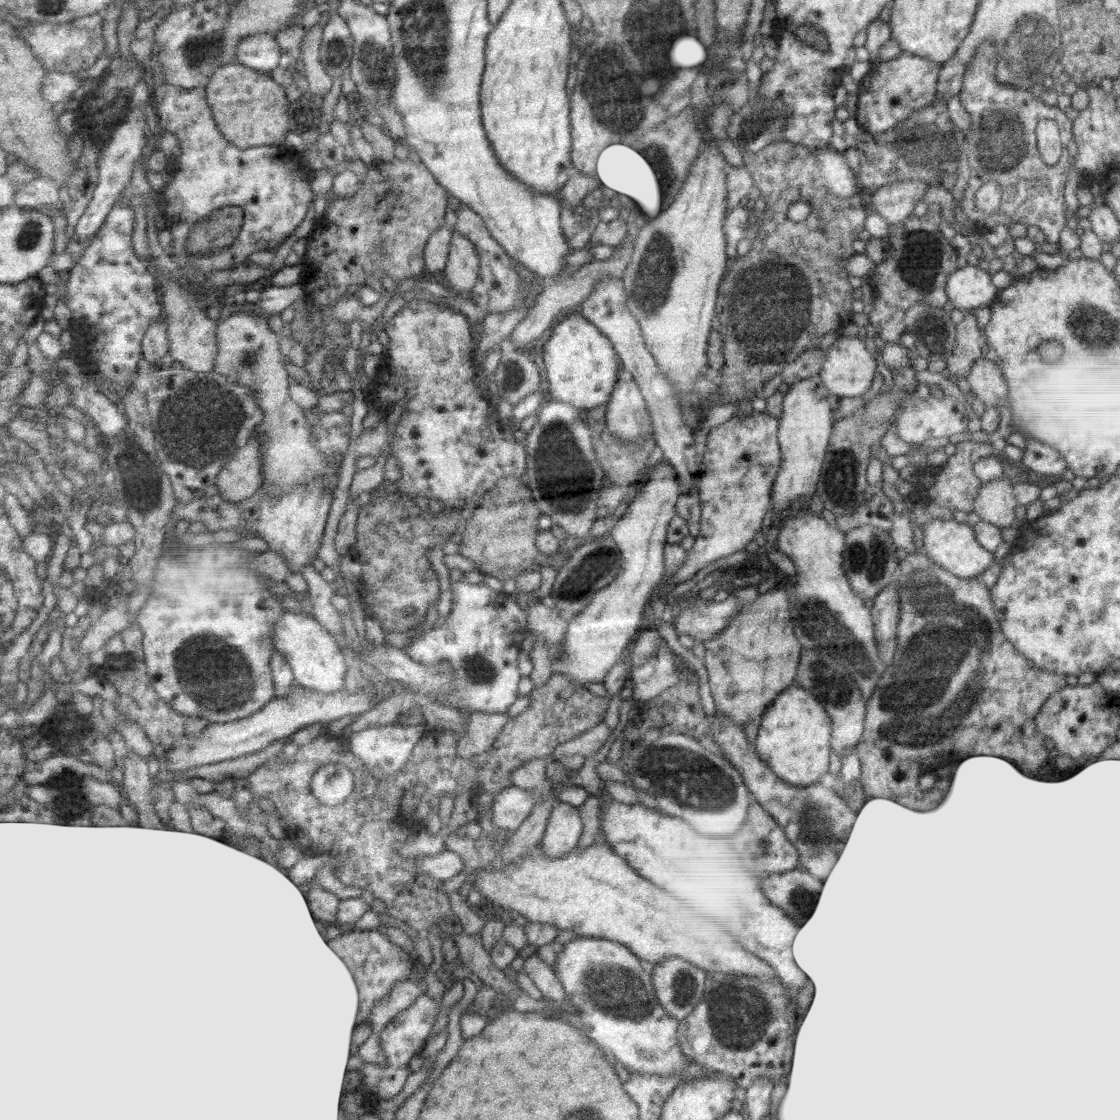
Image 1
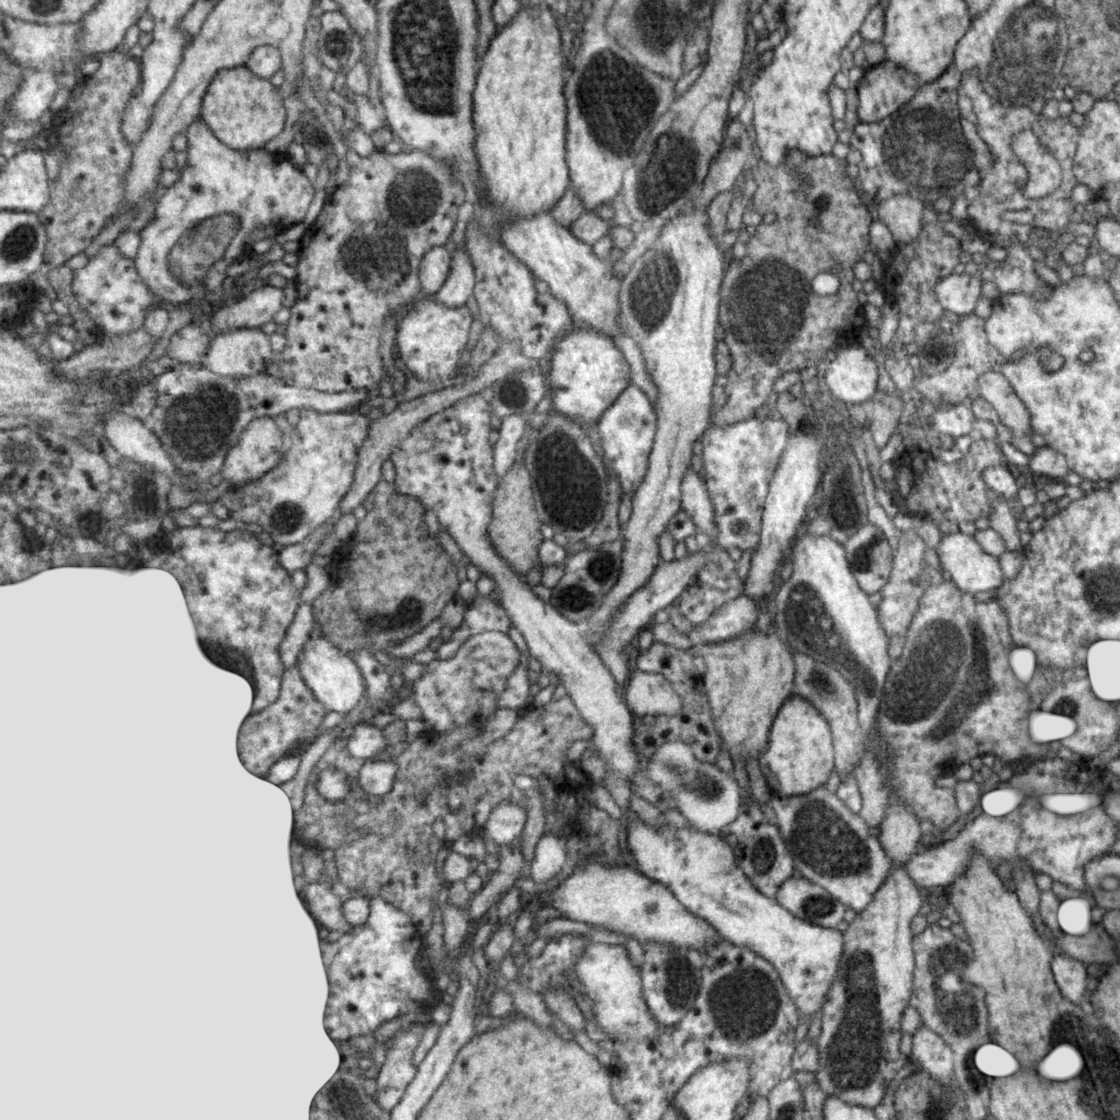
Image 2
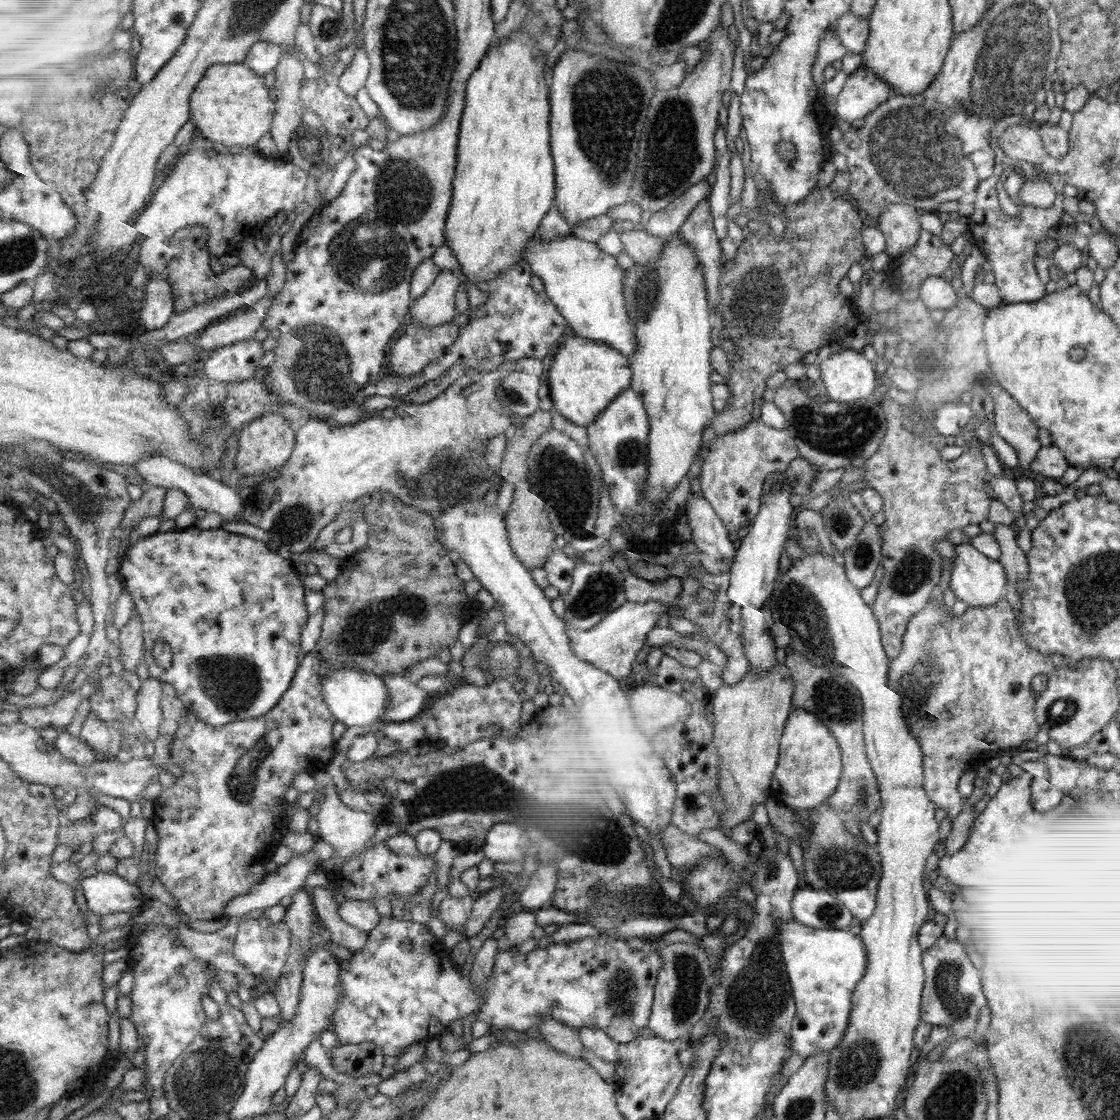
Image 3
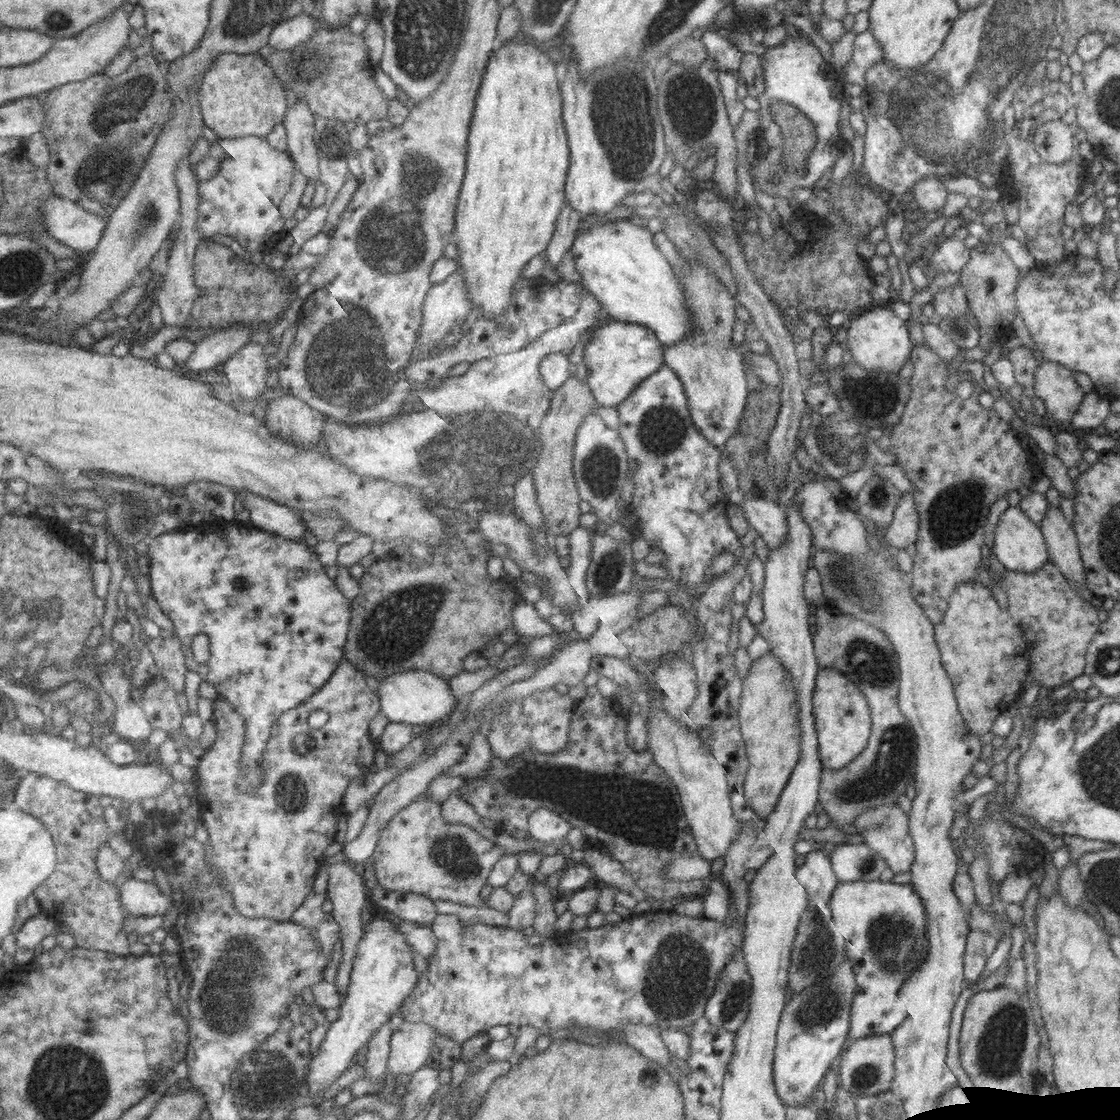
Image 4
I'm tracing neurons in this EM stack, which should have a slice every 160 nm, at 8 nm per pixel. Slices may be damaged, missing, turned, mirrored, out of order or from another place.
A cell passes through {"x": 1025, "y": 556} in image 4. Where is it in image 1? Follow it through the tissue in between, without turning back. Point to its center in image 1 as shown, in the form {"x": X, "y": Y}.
{"x": 951, "y": 543}

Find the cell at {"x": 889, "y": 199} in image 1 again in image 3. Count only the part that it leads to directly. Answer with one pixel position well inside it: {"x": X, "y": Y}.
{"x": 899, "y": 223}

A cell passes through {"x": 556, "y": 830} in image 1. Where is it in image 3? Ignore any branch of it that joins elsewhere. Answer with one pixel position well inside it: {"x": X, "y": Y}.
{"x": 542, "y": 888}

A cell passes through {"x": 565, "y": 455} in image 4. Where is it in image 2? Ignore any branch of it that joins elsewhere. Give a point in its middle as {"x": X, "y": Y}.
{"x": 515, "y": 533}

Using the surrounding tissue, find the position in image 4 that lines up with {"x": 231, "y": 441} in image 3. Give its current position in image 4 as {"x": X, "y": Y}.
{"x": 260, "y": 438}

